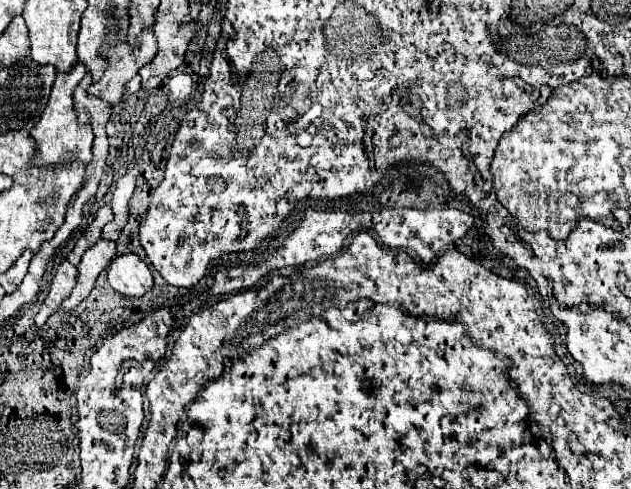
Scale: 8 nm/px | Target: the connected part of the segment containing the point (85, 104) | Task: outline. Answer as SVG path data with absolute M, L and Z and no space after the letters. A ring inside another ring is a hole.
M87 73L81 83L75 89L75 107L77 107L77 120L79 123L91 123L95 131L95 139L107 139L105 137L105 125L111 115L111 105L107 101L101 101L99 97L87 95L87 89L91 85L91 75ZM105 115L105 121L101 119Z

